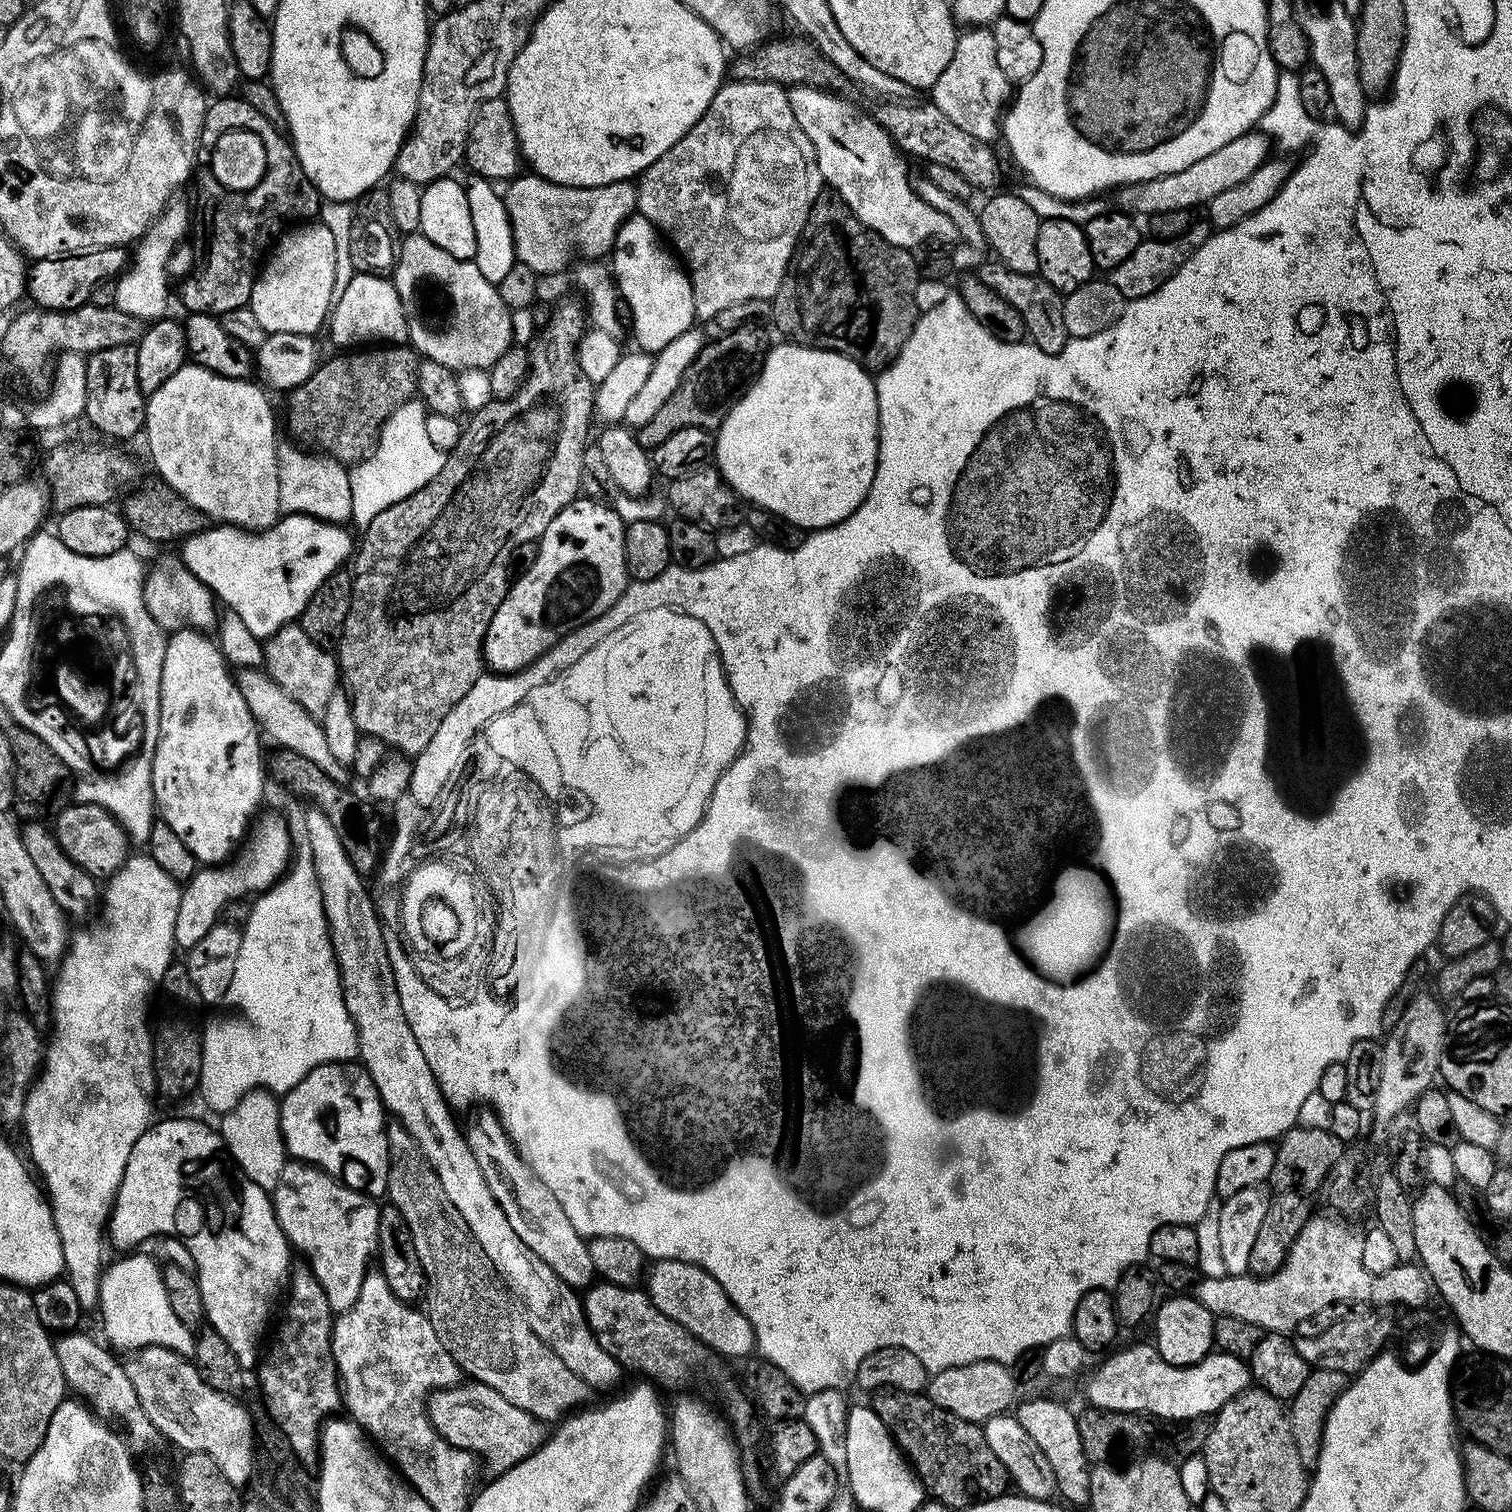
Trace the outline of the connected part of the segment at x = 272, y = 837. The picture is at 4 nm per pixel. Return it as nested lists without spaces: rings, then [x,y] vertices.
[[[265,811],[251,829],[250,835],[243,841],[242,847],[235,853],[236,864],[228,862],[223,866],[201,867],[192,875],[191,880],[183,885],[178,918],[174,922],[176,948],[187,950],[202,942],[204,935],[221,919],[220,911],[231,900],[236,900],[247,892],[259,894],[268,891],[288,871],[291,858],[292,846],[287,822],[279,812]]]

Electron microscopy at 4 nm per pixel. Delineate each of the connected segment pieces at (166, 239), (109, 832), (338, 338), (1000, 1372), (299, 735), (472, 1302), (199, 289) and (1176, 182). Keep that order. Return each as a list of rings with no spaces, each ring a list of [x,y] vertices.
[[[169,203],[168,207],[161,212],[158,219],[148,227],[148,231],[140,237],[135,245],[136,253],[133,251],[130,256],[131,263],[125,267],[115,281],[116,289],[114,290],[114,305],[124,311],[126,315],[133,316],[134,319],[143,322],[151,322],[159,320],[165,315],[164,312],[168,308],[168,272],[170,276],[170,268],[167,268],[168,259],[173,259],[174,253],[181,243],[180,240],[188,232],[188,208],[184,204]]]
[[[65,803],[55,813],[50,824],[50,831],[55,836],[58,846],[62,846],[62,850],[66,850],[66,858],[70,858],[70,862],[82,866],[82,870],[86,870],[86,874],[97,878],[114,875],[119,868],[124,866],[130,855],[130,849],[128,849],[130,841],[124,828],[102,806],[71,803],[68,805]]]
[[[355,273],[345,286],[330,318],[330,336],[341,348],[402,344],[408,340],[408,319],[389,279],[375,273]]]
[[[983,1360],[970,1362],[966,1366],[950,1366],[950,1370],[935,1373],[929,1379],[926,1394],[934,1403],[942,1406],[942,1410],[950,1410],[950,1414],[958,1414],[958,1418],[980,1424],[992,1416],[1007,1413],[1017,1403],[1016,1391],[1018,1385],[1007,1363]]]
[[[245,667],[235,673],[234,679],[240,688],[242,698],[246,698],[250,714],[256,719],[257,725],[267,739],[269,736],[276,746],[302,754],[302,758],[310,758],[310,762],[319,766],[327,776],[341,775],[342,767],[334,755],[330,754],[321,721],[311,716],[302,706],[298,706],[298,702],[294,702],[294,698],[290,698],[290,694],[286,694],[286,690],[282,690],[282,686],[278,686],[278,682],[274,682],[267,671]]]
[[[392,1122],[386,1128],[388,1149],[390,1150],[390,1174],[388,1175],[387,1199],[398,1210],[402,1210],[402,1218],[410,1222],[410,1230],[414,1233],[414,1247],[418,1250],[418,1258],[422,1258],[424,1273],[428,1279],[426,1293],[426,1315],[434,1326],[434,1334],[446,1346],[454,1362],[460,1367],[465,1377],[477,1384],[490,1386],[490,1390],[498,1390],[506,1402],[514,1402],[530,1415],[537,1416],[545,1422],[559,1422],[573,1410],[589,1403],[590,1389],[588,1384],[574,1370],[566,1367],[566,1362],[534,1334],[524,1316],[515,1296],[508,1290],[507,1284],[494,1270],[490,1258],[486,1258],[486,1250],[478,1246],[474,1234],[470,1234],[470,1226],[466,1226],[466,1218],[458,1214],[454,1202],[450,1202],[446,1190],[442,1190],[442,1182],[438,1174],[430,1166],[430,1162],[414,1142],[414,1138],[399,1122]]]
[[[229,94],[209,103],[202,122],[201,141],[213,139],[212,127],[215,124],[253,132],[264,143],[266,170],[258,186],[245,192],[223,188],[213,178],[211,171],[204,170],[200,176],[200,185],[196,188],[198,203],[244,204],[244,208],[204,208],[200,212],[200,224],[204,227],[204,253],[200,256],[200,264],[198,260],[198,271],[193,270],[183,277],[181,284],[184,285],[180,288],[185,306],[192,312],[200,313],[183,321],[186,334],[184,346],[191,363],[209,368],[211,372],[226,378],[247,380],[254,372],[253,349],[238,342],[238,338],[230,338],[219,319],[215,315],[207,316],[204,312],[222,314],[226,310],[245,307],[252,299],[254,282],[266,253],[293,226],[315,221],[319,217],[316,215],[320,212],[322,197],[314,182],[310,182],[306,170],[302,170],[302,162],[298,162],[298,154],[292,147],[291,139],[281,129],[275,128],[266,114],[258,114],[258,110],[254,110],[254,106],[250,106],[243,95]]]
[[[1259,130],[1247,132],[1245,136],[1234,138],[1226,142],[1214,154],[1206,154],[1206,158],[1198,158],[1194,166],[1186,166],[1186,170],[1178,170],[1174,174],[1159,176],[1153,180],[1143,180],[1137,184],[1125,184],[1115,193],[1121,209],[1140,218],[1147,218],[1158,214],[1162,210],[1196,210],[1196,207],[1207,205],[1222,190],[1230,190],[1230,186],[1238,186],[1238,182],[1246,182],[1252,174],[1262,167],[1269,159],[1269,137]]]

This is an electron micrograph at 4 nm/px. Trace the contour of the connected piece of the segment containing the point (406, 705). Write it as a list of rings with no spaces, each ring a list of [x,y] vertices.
[[[564,300],[553,307],[550,324],[538,332],[540,341],[531,345],[531,364],[524,384],[511,400],[492,399],[489,404],[475,409],[471,413],[472,421],[463,425],[460,441],[447,453],[442,470],[422,490],[410,494],[410,498],[394,502],[382,514],[373,518],[368,527],[363,529],[358,547],[354,552],[356,572],[352,576],[352,605],[350,614],[344,623],[344,634],[338,641],[338,667],[342,673],[343,683],[348,683],[347,695],[351,699],[353,718],[357,730],[365,736],[378,738],[389,749],[408,758],[419,757],[430,746],[430,738],[434,738],[434,730],[442,726],[442,718],[458,706],[466,698],[470,686],[482,674],[484,663],[484,639],[490,626],[490,618],[494,618],[494,610],[502,602],[510,587],[510,565],[514,546],[522,546],[522,542],[539,541],[540,535],[554,522],[554,518],[566,505],[581,495],[580,479],[582,478],[582,458],[584,449],[589,447],[588,427],[594,423],[593,395],[594,386],[590,378],[582,372],[578,359],[578,345],[586,331],[586,308],[576,300]]]

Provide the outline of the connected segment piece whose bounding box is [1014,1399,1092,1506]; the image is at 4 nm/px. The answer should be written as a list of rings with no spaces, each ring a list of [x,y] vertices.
[[[1024,1400],[1015,1405],[1014,1415],[1022,1427],[1030,1433],[1030,1438],[1038,1442],[1042,1454],[1046,1454],[1050,1467],[1054,1470],[1056,1491],[1061,1501],[1069,1505],[1087,1505],[1090,1498],[1090,1474],[1092,1468],[1083,1452],[1081,1435],[1078,1432],[1077,1413],[1068,1409],[1066,1405],[1059,1404],[1056,1400]]]

